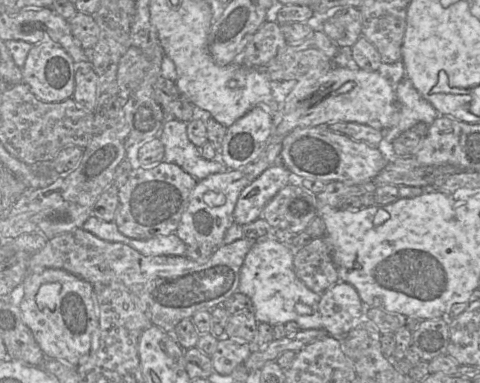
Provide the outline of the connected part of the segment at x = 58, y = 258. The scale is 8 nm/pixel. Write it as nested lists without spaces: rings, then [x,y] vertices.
[[[77,228],[49,239],[41,250],[32,254],[29,258],[29,272],[33,269],[62,269],[88,281],[92,286],[95,283],[121,285],[138,300],[151,323],[170,334],[181,320],[191,319],[199,311],[211,311],[238,291],[240,269],[254,243],[255,240],[240,239],[227,245],[222,244],[214,249],[206,262],[197,263],[186,256],[144,256],[126,244],[108,242],[83,228]]]

